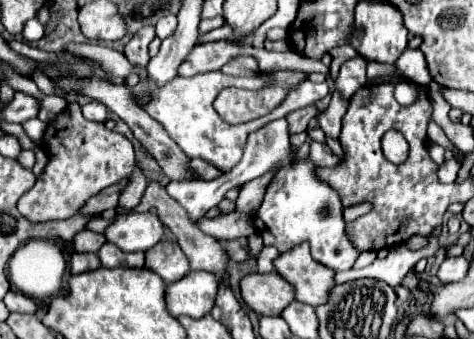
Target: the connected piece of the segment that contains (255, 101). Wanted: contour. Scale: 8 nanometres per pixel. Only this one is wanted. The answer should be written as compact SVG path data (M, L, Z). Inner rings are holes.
M296 70L266 72L266 76L270 78L270 86L262 90L240 90L240 88L222 90L214 102L218 114L230 124L254 120L274 110L282 102L282 98L286 98L286 92L294 90L294 86L302 84L302 80L308 80L306 72Z

